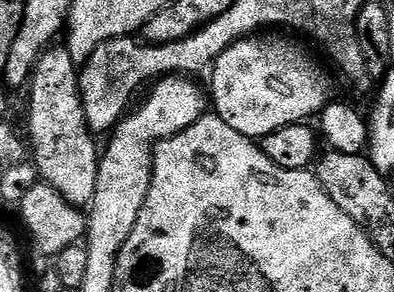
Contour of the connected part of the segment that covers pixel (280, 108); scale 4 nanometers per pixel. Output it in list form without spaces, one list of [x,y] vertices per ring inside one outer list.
[[[256,35],[233,43],[233,47],[226,49],[209,70],[209,101],[213,106],[214,116],[229,123],[229,127],[233,127],[233,131],[237,131],[242,137],[262,139],[281,127],[310,122],[333,100],[331,81],[327,78],[326,71],[297,42],[271,36],[275,35]]]

